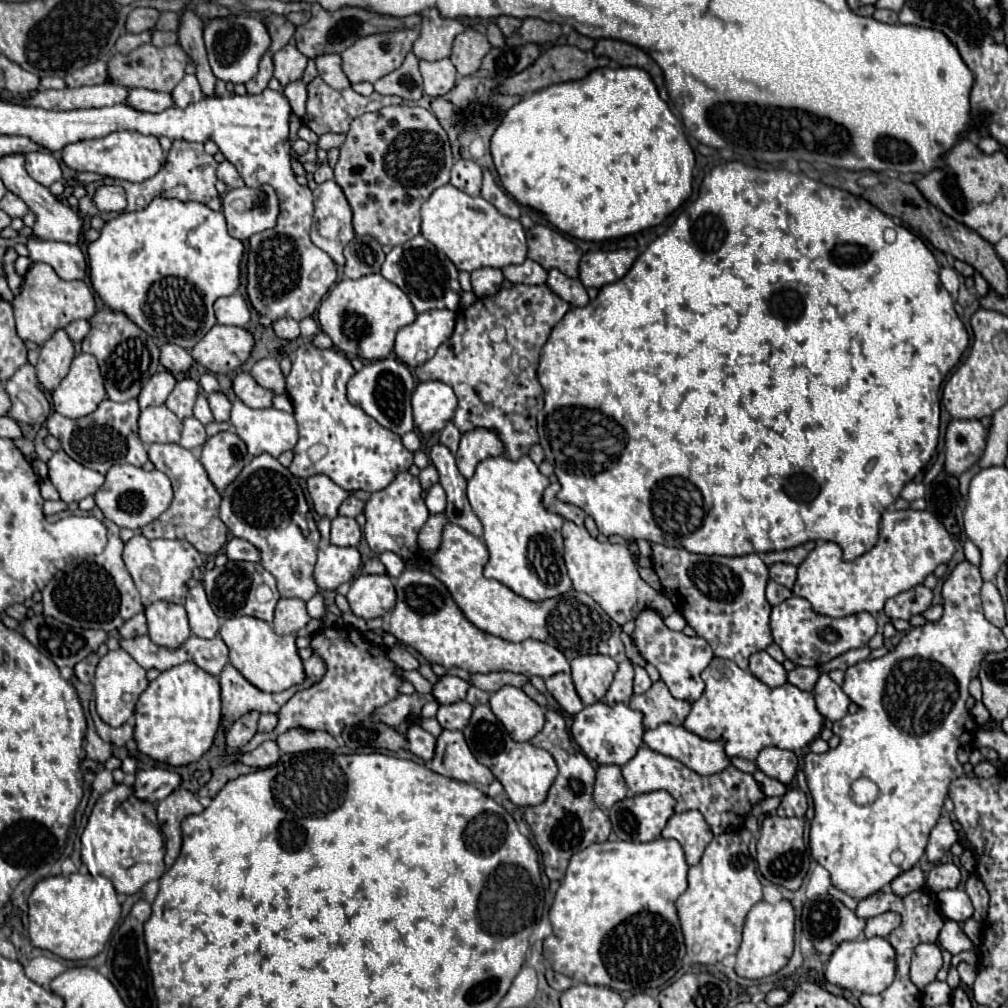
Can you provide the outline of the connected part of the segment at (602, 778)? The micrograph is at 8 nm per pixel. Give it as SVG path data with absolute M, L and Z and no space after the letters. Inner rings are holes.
M602 765L596 771L594 801L600 809L610 809L616 801L627 798L628 789L618 765Z

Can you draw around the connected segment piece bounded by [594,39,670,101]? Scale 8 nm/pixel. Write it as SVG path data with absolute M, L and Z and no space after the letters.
M598 39L598 41L596 41L596 47L594 47L594 53L596 53L596 55L610 57L614 63L620 63L620 65L626 65L626 67L646 69L646 71L654 77L654 83L656 83L658 89L660 89L660 97L662 97L664 101L670 101L668 93L662 89L662 87L664 87L662 69L660 69L658 63L656 63L652 57L648 57L640 47L630 45L630 43L624 43L624 41L616 41L616 39Z

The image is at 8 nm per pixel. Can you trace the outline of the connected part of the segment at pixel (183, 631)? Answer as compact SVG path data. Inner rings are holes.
M156 601L144 613L148 619L148 635L156 645L178 649L190 637L188 617L182 605Z

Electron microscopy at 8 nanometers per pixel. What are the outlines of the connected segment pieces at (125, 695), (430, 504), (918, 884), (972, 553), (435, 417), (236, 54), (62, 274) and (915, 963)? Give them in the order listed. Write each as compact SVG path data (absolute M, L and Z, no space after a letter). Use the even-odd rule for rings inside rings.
M124 649L108 651L96 667L96 677L94 677L94 697L96 697L96 711L102 717L104 723L112 727L124 725L136 711L136 703L140 695L146 691L148 679L146 679L146 669L138 665Z
M434 483L428 491L426 491L426 507L430 509L430 513L442 513L446 507L446 493L442 489L440 483Z
M914 865L914 869L902 873L900 877L896 877L892 881L892 891L898 897L904 897L908 893L912 893L914 889L922 889L924 887L924 871L920 869L920 865Z
M966 540L963 544L963 550L966 560L970 561L973 565L980 565L981 554L972 541Z
M426 381L418 383L412 409L414 409L414 423L422 433L436 433L446 427L446 423L454 417L458 399L450 385L442 381Z
M234 13L228 19L210 21L204 27L204 43L214 77L238 85L238 83L248 83L258 73L258 61L270 47L270 37L260 17L244 17Z
M28 239L28 251L32 261L44 261L52 265L56 275L64 281L82 281L88 273L84 253L78 245Z
M920 943L914 949L910 981L922 991L928 983L936 979L936 973L942 969L942 951L936 943Z

